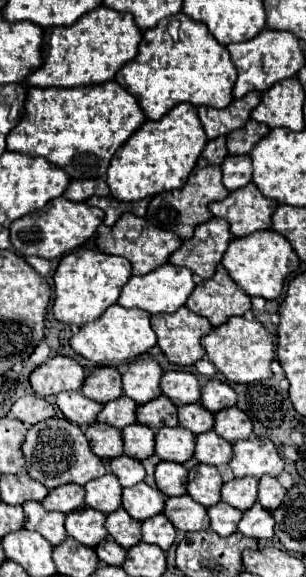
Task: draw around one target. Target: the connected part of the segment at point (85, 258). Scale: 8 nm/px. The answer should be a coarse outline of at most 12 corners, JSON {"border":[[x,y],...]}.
{"border":[[98,250],[64,256],[52,312],[84,326],[118,302],[126,258]]}

